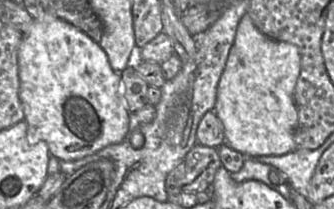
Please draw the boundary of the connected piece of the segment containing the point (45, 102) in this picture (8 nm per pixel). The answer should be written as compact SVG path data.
M59 18L34 20L29 32L23 33L23 39L18 52L18 65L20 79L19 96L23 106L24 120L27 122L27 135L46 141L51 155L63 161L79 160L109 145L121 143L124 140L129 129L130 111L123 93L122 77L120 73L112 69L108 56L100 44L96 43L80 29Z

